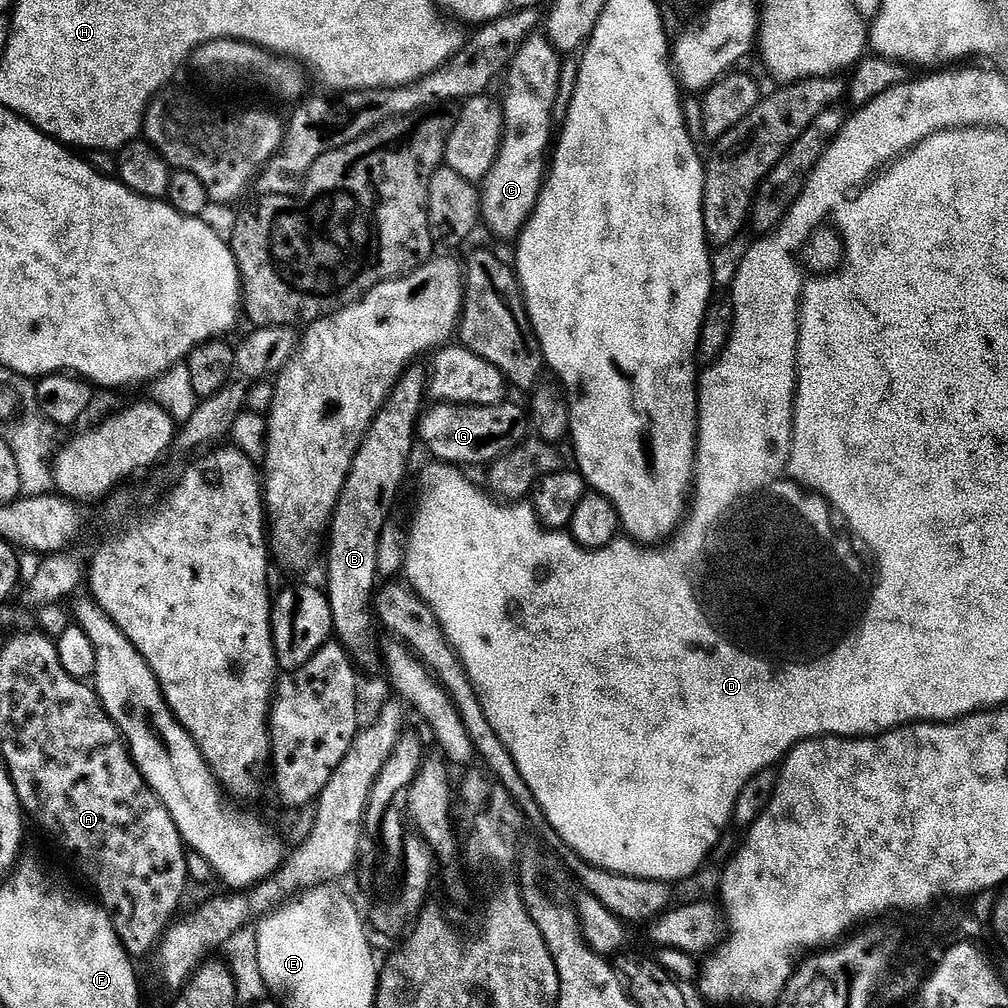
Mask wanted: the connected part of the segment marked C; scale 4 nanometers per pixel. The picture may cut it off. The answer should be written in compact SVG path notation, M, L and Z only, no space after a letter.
M533 34L520 47L506 73L508 97L502 100L504 144L491 174L482 181L482 220L486 228L488 224L489 230L500 240L519 241L536 205L540 203L540 194L550 168L550 149L554 144L552 115L560 100L564 60L565 57L547 35Z

